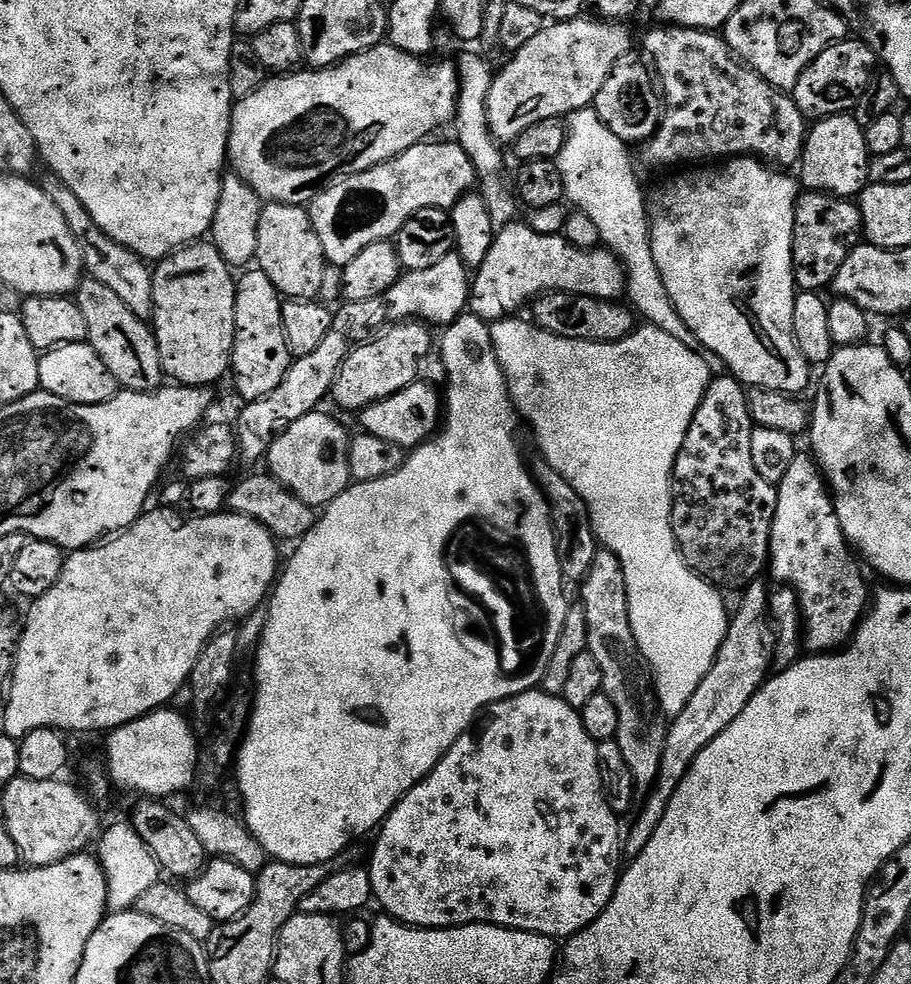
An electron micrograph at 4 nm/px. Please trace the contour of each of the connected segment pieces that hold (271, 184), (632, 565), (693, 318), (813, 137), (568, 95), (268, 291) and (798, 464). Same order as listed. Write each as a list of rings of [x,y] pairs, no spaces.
[[[385,42],[383,44],[377,44],[376,47],[371,48],[370,50],[366,50],[365,52],[359,52],[357,56],[350,56],[347,60],[340,61],[339,64],[333,64],[330,68],[322,68],[319,70],[307,70],[308,72],[304,72],[305,70],[297,70],[291,74],[280,74],[275,78],[269,78],[264,81],[264,84],[258,90],[254,90],[254,94],[250,94],[249,96],[241,96],[239,99],[235,101],[233,110],[232,110],[232,125],[230,126],[230,138],[228,139],[228,159],[227,163],[230,165],[231,171],[235,173],[235,175],[241,176],[245,182],[259,194],[261,201],[271,202],[274,204],[299,204],[301,206],[307,205],[320,191],[324,188],[328,187],[329,184],[335,184],[338,180],[343,180],[346,176],[353,176],[354,174],[358,174],[359,172],[365,172],[366,170],[370,170],[374,166],[378,166],[382,162],[386,162],[387,160],[392,160],[398,154],[402,154],[406,150],[410,150],[410,146],[414,146],[415,144],[419,144],[421,142],[427,141],[429,139],[428,136],[431,134],[435,128],[440,128],[443,124],[446,126],[451,125],[453,123],[453,119],[456,115],[456,103],[459,100],[459,86],[460,86],[460,76],[457,72],[457,65],[455,63],[451,64],[428,64],[432,62],[425,62],[421,57],[412,56],[408,52],[403,52],[402,50],[398,50],[397,48],[393,48],[391,44]]]
[[[505,318],[497,320],[491,325],[492,345],[496,351],[498,362],[504,368],[504,378],[508,382],[508,394],[516,411],[521,417],[524,416],[532,423],[536,431],[536,440],[540,443],[543,459],[547,460],[550,467],[558,470],[578,494],[582,494],[582,502],[586,502],[592,528],[596,532],[596,539],[607,551],[613,552],[622,562],[622,570],[626,574],[626,590],[630,602],[630,626],[634,630],[634,638],[646,658],[646,662],[652,666],[652,679],[656,685],[656,696],[660,699],[660,708],[665,717],[671,718],[682,714],[686,710],[686,702],[694,698],[694,690],[702,686],[702,678],[710,670],[710,666],[716,661],[718,650],[724,641],[724,635],[728,629],[730,619],[729,609],[724,609],[724,600],[719,591],[709,581],[696,575],[687,562],[682,558],[680,547],[676,544],[674,530],[672,529],[672,467],[676,465],[678,450],[686,438],[686,430],[706,394],[708,384],[714,378],[714,372],[708,369],[708,364],[697,356],[697,352],[682,346],[678,338],[666,334],[666,330],[658,330],[651,326],[640,326],[633,330],[629,336],[618,342],[603,344],[602,342],[582,342],[562,338],[558,334],[550,334],[546,330],[536,327],[527,319]]]
[[[733,156],[725,159],[719,166],[700,166],[688,170],[685,176],[676,176],[668,180],[656,193],[650,196],[650,227],[652,230],[652,249],[654,262],[658,262],[658,270],[662,274],[662,282],[666,282],[666,290],[670,290],[670,298],[682,314],[682,322],[698,334],[698,342],[705,349],[709,348],[722,363],[727,371],[735,376],[741,384],[754,388],[765,388],[775,392],[800,394],[808,384],[808,359],[798,350],[794,338],[794,302],[798,295],[796,276],[792,272],[792,235],[794,234],[794,214],[798,199],[798,184],[792,180],[787,171],[777,170],[765,161],[754,156]]]
[[[855,115],[826,116],[807,129],[804,153],[798,165],[798,180],[809,192],[825,192],[831,196],[859,197],[868,187],[870,153],[866,146],[865,128],[856,121]]]
[[[599,18],[584,19],[549,23],[532,41],[526,42],[522,50],[511,53],[509,60],[512,61],[500,73],[497,71],[493,75],[488,114],[489,130],[497,142],[516,140],[522,130],[530,130],[530,126],[534,126],[534,122],[542,122],[542,118],[567,118],[589,107],[595,101],[598,90],[602,90],[602,82],[606,82],[610,70],[614,70],[614,62],[633,51],[632,36],[623,28],[623,23],[605,22]]]
[[[245,271],[236,282],[236,337],[230,369],[231,375],[236,375],[236,392],[241,396],[241,401],[266,398],[266,394],[278,390],[293,359],[286,346],[286,334],[282,330],[280,292],[264,272]]]
[[[797,454],[794,462],[790,462],[790,470],[786,470],[786,478],[782,478],[782,482],[778,485],[776,497],[778,506],[774,510],[774,526],[770,530],[768,551],[770,576],[772,572],[774,579],[781,580],[779,582],[781,585],[796,591],[796,597],[800,600],[803,647],[812,654],[835,652],[845,647],[855,636],[856,629],[864,619],[864,613],[870,607],[870,592],[868,596],[868,584],[860,573],[861,565],[838,522],[836,501],[832,498],[820,465],[811,455]]]

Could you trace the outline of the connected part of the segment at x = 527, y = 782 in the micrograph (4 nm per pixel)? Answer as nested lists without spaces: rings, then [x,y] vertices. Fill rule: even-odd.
[[[533,690],[513,696],[510,700],[499,700],[497,704],[489,704],[476,723],[467,732],[462,733],[458,738],[458,742],[454,742],[454,746],[450,746],[448,753],[436,763],[431,774],[420,784],[412,787],[397,802],[395,808],[392,809],[392,813],[380,825],[378,835],[375,837],[375,839],[377,838],[376,845],[372,848],[372,861],[367,861],[366,864],[370,874],[372,895],[375,903],[377,905],[380,903],[384,907],[383,911],[391,916],[393,920],[399,920],[400,923],[414,928],[460,928],[464,924],[496,924],[499,928],[513,928],[519,932],[537,932],[543,936],[553,938],[561,938],[560,936],[571,938],[584,928],[589,928],[604,913],[606,906],[612,901],[612,896],[616,893],[616,885],[620,883],[622,875],[622,863],[620,864],[620,860],[622,861],[622,828],[620,832],[620,824],[616,821],[619,820],[617,813],[612,811],[611,806],[608,805],[608,797],[604,794],[604,779],[600,773],[602,762],[598,758],[596,746],[597,741],[592,740],[590,734],[586,734],[586,726],[582,726],[582,718],[579,711],[570,707],[561,697],[551,696],[549,692]]]

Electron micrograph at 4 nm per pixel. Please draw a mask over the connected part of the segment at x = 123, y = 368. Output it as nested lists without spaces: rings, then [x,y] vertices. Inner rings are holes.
[[[91,278],[81,279],[74,299],[78,310],[82,310],[86,317],[87,343],[102,358],[121,389],[153,393],[165,383],[156,334],[149,321],[138,318],[138,314],[134,314],[134,310],[130,310],[130,306],[126,306],[126,302],[122,302],[122,298],[114,294],[114,290],[110,290],[110,286],[102,286],[102,282]]]

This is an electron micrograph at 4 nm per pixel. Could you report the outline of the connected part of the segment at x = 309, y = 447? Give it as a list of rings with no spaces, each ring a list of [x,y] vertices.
[[[324,410],[311,412],[306,418],[298,418],[298,422],[280,433],[270,446],[266,457],[267,471],[312,509],[323,509],[333,504],[353,483],[348,461],[349,443],[350,432],[334,417],[327,416]]]

